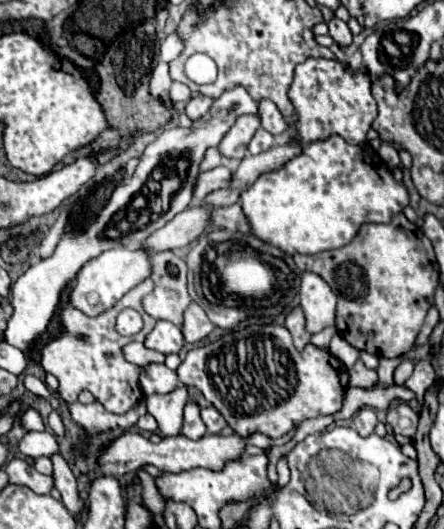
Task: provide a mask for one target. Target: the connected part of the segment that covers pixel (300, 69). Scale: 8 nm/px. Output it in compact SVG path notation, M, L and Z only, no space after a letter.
M306 59L298 65L288 89L288 99L296 111L292 141L300 145L328 139L330 135L340 135L352 145L362 145L376 119L376 101L370 93L368 73L352 73L350 67L338 59Z

